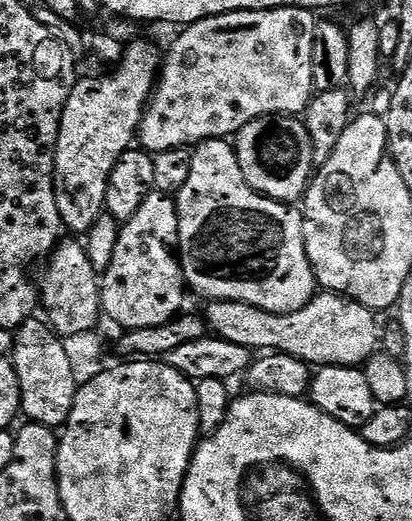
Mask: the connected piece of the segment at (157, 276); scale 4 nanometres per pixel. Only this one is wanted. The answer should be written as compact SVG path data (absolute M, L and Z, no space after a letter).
M151 191L144 202L141 203L140 209L119 229L117 250L113 250L113 262L109 262L106 272L102 273L101 276L101 312L104 317L107 318L108 316L113 323L120 324L120 329L123 330L161 326L180 315L182 308L179 307L183 304L183 292L185 293L185 281L183 278L183 267L179 264L179 206L168 193Z

